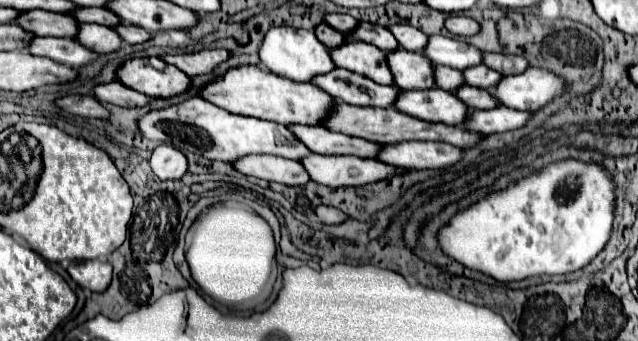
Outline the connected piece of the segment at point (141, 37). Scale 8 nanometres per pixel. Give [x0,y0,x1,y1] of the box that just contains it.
[115,25,151,43]

